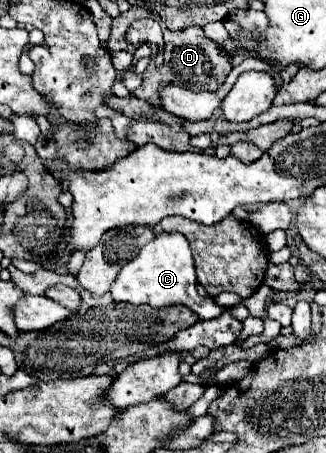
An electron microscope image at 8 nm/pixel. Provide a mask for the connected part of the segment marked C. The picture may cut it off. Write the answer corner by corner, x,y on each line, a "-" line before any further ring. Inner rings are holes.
156,234
152,242
142,246
136,258
132,258
116,276
116,280
110,286
110,294
114,302
128,302
128,304
150,304
154,308
184,304
190,310
194,310
200,320
212,320
220,316
224,310
230,310
230,314
244,322
248,318
248,310
244,304
234,304
230,308
216,304
214,300
200,296
196,292
196,272
194,272
194,260
190,252
190,244
182,234

